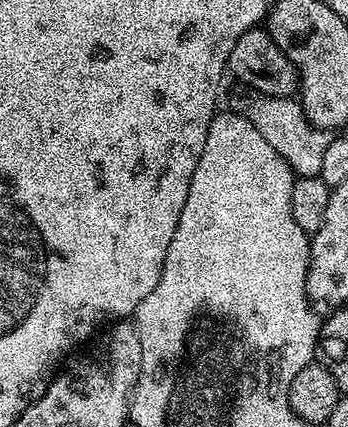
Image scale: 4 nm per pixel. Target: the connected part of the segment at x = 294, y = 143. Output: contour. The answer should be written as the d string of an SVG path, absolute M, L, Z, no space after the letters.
M249 89L237 90L228 99L229 112L244 117L250 126L256 128L268 145L284 157L297 178L318 177L324 152L332 138L331 134L308 123L307 115L297 98L273 98Z

